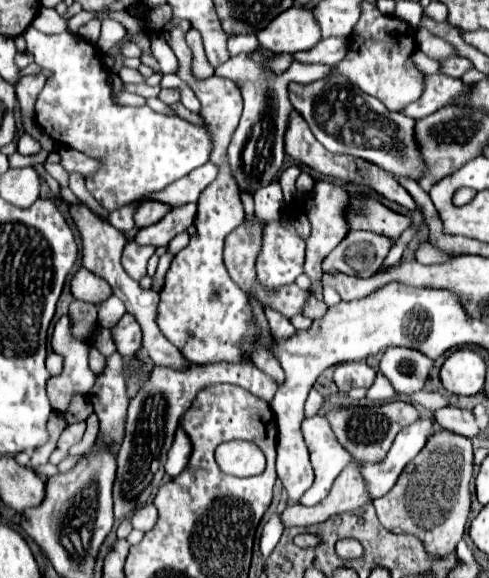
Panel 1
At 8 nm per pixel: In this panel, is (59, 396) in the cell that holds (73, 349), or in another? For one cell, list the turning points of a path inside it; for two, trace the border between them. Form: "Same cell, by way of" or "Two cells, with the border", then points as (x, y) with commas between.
Same cell, by way of (67, 384)

